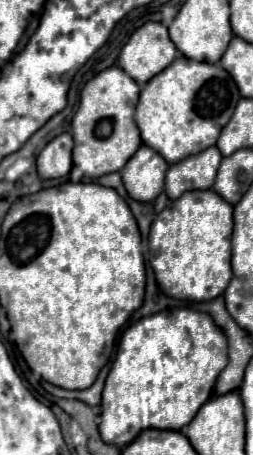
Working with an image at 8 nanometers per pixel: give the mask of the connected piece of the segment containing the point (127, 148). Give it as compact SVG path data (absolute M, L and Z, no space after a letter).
M108 67L90 79L80 93L80 109L72 119L74 135L74 165L88 177L102 177L112 171L120 171L122 165L142 145L140 131L134 123L134 111L138 105L140 87L120 67Z

